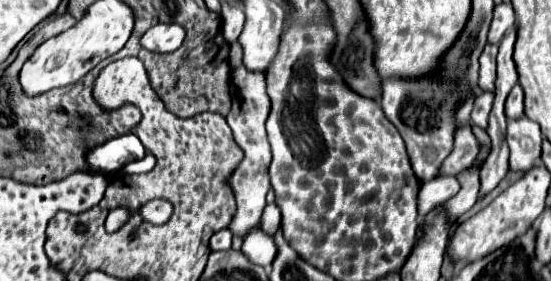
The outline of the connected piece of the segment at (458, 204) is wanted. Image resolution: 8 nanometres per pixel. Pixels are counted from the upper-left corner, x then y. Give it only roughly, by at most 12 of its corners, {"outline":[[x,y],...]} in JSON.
{"outline":[[479,172],[457,174],[461,190],[445,202],[449,218],[459,218],[479,198]]}

